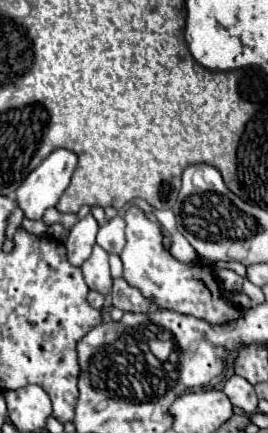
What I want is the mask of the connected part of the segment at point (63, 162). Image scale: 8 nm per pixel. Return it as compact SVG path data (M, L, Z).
M57 149L33 173L29 173L29 177L17 189L17 203L23 209L27 219L41 219L49 207L57 205L59 197L63 195L63 191L67 189L67 185L71 181L75 167L77 167L77 155L67 149Z

